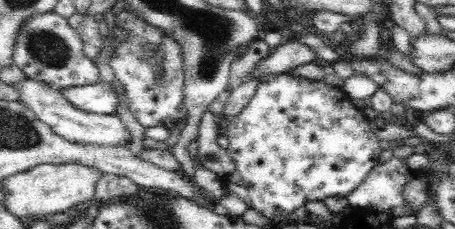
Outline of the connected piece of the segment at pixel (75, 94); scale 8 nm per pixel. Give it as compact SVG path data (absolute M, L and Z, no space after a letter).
M102 80L91 85L59 89L59 92L75 108L101 115L113 115L119 101L121 101L113 85L109 85Z

